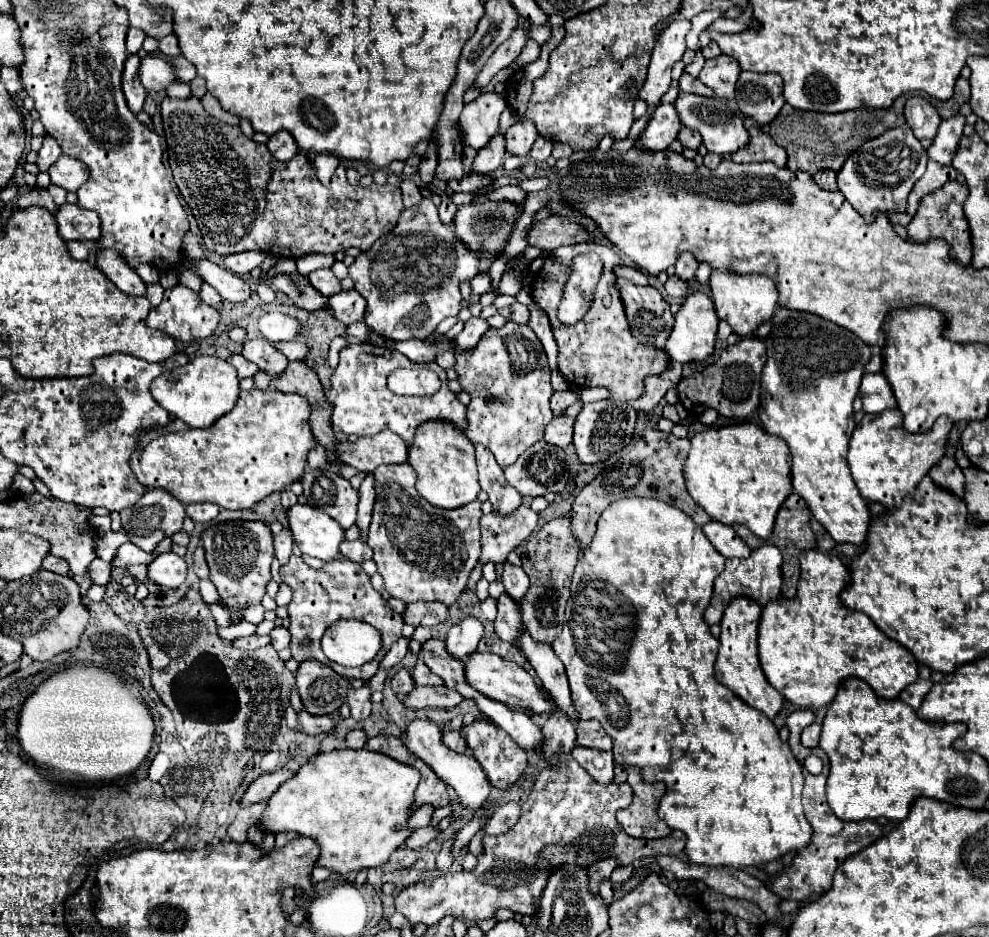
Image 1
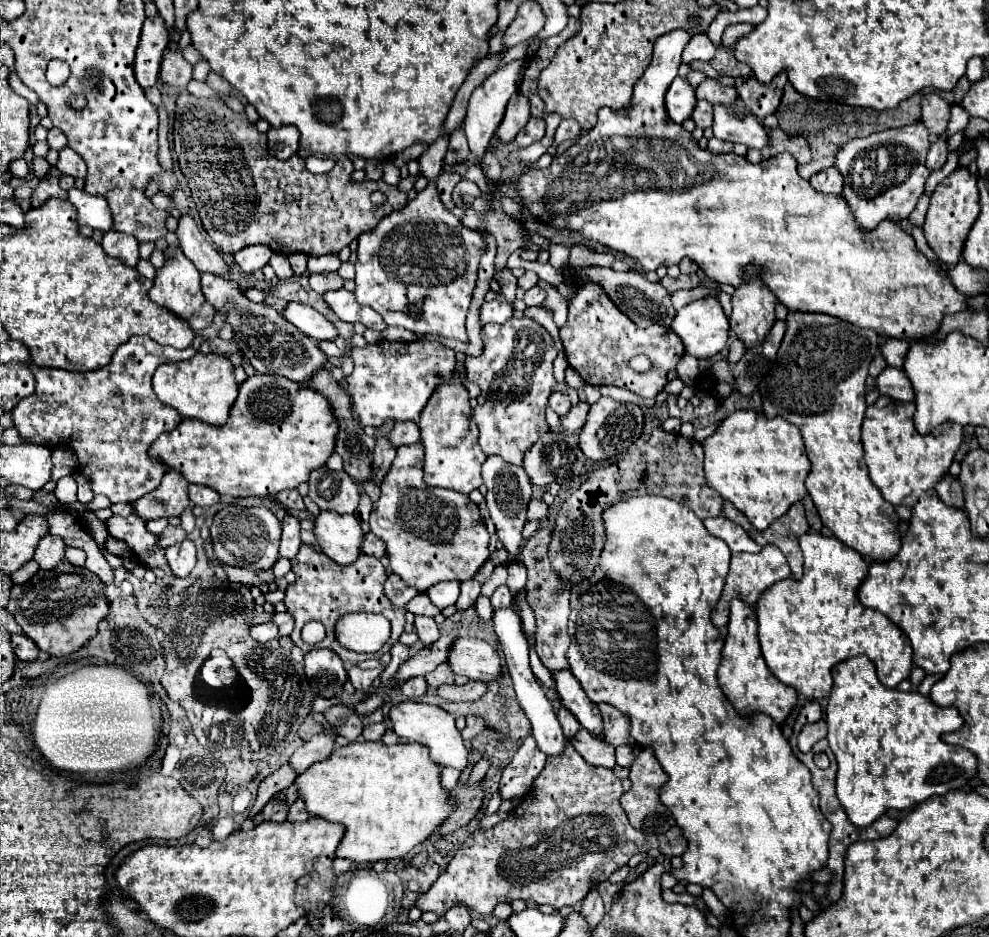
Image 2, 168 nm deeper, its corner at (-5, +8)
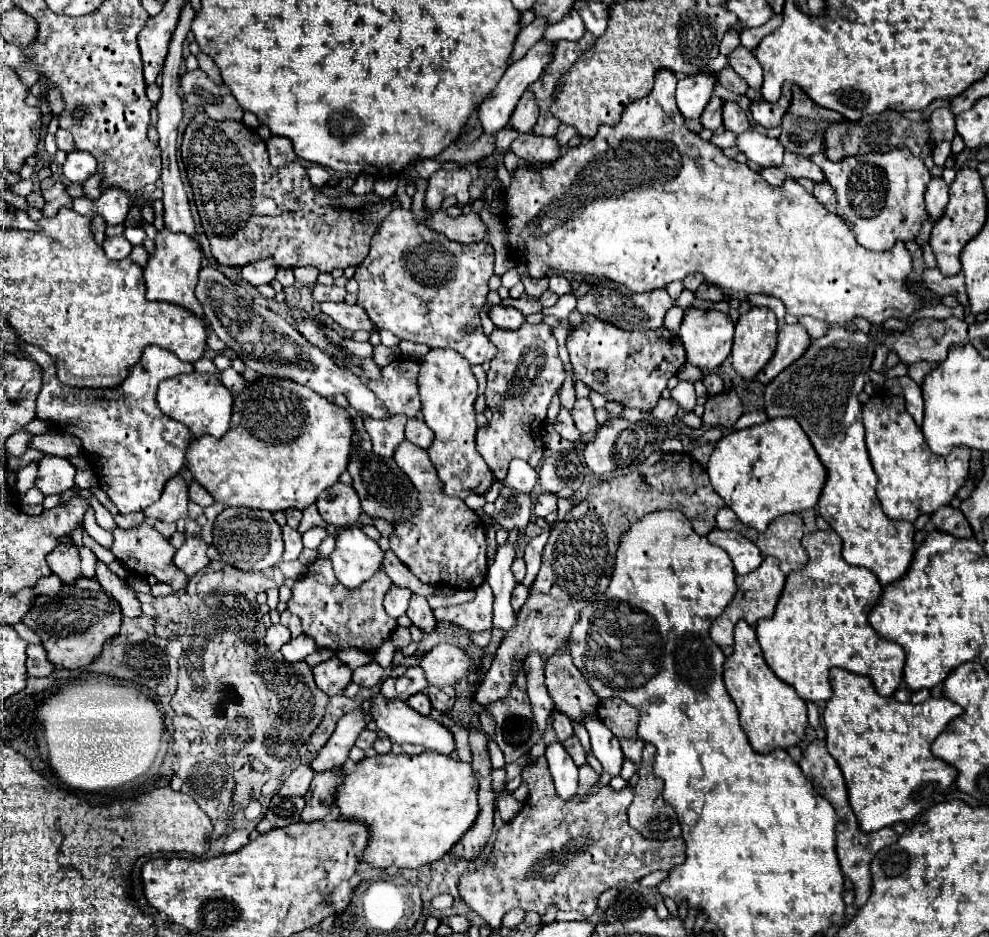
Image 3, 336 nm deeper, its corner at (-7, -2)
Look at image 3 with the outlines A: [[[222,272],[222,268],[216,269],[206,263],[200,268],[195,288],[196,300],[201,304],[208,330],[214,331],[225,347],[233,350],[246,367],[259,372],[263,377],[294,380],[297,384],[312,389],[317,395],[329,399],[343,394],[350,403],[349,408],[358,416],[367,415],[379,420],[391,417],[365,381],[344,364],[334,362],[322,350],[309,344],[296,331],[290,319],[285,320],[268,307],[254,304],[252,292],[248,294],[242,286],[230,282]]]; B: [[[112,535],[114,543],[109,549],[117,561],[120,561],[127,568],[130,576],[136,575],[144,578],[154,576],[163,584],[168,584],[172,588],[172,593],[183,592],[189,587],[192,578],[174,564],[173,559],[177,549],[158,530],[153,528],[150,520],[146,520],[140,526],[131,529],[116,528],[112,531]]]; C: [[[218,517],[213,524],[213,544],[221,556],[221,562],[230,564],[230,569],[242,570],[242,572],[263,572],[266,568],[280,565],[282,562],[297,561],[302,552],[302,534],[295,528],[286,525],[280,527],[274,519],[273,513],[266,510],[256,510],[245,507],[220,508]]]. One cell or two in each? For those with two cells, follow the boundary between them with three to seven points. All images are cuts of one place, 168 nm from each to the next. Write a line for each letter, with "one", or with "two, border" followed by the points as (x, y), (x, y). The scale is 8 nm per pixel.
A: one
B: one
C: two, border (281, 528), (284, 545), (282, 561)

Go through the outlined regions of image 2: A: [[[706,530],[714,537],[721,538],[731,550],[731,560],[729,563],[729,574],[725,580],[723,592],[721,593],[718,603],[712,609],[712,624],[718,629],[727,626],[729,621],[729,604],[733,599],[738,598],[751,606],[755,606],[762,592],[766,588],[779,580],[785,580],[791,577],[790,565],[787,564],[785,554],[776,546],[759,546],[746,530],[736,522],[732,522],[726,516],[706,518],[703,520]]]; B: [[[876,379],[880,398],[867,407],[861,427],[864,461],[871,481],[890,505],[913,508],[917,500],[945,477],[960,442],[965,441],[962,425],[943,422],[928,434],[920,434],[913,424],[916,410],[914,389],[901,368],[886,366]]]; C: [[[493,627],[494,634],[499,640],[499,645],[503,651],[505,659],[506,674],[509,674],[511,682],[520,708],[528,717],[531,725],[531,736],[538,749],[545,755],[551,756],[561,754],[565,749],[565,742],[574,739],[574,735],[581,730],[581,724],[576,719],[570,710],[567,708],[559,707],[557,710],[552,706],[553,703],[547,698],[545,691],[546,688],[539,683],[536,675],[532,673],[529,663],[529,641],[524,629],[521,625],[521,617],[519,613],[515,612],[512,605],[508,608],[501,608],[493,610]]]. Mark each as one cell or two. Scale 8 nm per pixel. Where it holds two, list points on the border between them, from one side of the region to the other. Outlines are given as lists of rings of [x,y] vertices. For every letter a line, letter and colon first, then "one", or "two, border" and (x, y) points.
A: two, border (762, 547), (755, 553), (748, 551), (731, 553)
B: two, border (880, 397), (887, 396), (899, 401), (912, 402)
C: two, border (556, 710), (556, 716), (563, 736), (567, 740)

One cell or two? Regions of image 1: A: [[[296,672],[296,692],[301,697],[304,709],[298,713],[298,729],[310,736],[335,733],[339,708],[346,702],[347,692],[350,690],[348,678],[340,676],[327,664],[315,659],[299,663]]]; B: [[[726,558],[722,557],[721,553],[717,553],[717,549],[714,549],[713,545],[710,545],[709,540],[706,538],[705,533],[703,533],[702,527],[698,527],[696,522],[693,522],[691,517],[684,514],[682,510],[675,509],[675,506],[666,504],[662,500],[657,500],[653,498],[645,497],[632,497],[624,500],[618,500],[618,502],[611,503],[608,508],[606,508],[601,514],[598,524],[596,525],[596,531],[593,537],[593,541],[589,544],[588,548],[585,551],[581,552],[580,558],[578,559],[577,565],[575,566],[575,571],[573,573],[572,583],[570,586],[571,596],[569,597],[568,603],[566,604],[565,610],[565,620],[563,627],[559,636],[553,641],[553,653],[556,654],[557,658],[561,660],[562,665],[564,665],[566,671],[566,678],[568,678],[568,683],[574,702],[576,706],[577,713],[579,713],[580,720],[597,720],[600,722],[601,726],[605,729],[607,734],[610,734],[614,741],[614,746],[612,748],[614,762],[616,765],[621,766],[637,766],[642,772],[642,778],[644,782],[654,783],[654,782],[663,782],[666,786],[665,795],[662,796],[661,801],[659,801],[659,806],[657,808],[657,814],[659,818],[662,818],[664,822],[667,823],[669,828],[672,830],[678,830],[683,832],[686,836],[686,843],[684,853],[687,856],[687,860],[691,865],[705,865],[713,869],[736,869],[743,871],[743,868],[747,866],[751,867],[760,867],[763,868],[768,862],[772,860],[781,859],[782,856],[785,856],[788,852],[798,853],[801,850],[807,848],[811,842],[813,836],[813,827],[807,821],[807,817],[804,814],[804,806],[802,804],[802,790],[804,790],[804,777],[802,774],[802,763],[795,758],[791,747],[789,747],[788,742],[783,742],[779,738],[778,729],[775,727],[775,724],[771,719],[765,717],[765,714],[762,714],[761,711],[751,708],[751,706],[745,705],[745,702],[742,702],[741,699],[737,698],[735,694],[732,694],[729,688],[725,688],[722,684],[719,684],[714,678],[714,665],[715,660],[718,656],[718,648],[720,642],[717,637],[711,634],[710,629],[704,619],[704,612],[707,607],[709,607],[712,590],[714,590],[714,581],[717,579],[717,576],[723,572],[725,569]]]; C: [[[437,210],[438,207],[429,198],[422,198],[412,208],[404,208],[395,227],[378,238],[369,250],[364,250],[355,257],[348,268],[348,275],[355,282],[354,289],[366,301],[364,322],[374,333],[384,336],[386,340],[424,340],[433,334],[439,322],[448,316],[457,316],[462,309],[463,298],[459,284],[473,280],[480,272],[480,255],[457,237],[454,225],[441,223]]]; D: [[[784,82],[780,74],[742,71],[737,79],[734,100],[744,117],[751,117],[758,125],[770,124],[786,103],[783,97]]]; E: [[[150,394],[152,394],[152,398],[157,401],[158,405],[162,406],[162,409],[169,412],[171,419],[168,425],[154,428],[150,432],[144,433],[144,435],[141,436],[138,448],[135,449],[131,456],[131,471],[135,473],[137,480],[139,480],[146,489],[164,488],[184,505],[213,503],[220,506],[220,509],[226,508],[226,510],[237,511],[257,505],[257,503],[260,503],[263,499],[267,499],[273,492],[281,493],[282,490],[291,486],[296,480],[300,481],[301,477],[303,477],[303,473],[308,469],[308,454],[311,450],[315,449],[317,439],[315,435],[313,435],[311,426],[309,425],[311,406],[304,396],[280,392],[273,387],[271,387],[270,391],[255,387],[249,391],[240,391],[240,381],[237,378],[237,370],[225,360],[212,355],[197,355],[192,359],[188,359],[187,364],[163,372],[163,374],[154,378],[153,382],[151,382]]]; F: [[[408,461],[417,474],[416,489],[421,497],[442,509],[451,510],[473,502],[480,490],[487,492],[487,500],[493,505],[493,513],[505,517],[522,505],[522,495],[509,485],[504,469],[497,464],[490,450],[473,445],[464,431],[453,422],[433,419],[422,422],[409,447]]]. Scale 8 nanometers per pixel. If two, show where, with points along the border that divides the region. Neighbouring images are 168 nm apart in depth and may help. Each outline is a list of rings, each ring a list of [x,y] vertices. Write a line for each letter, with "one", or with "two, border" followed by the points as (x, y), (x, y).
A: two, border (304, 708), (308, 713), (314, 715), (329, 714), (334, 716)
B: one
C: one
D: one
E: two, border (240, 391), (232, 408), (208, 427), (191, 427), (178, 418), (171, 418)
F: two, border (475, 445), (477, 478), (481, 489)

